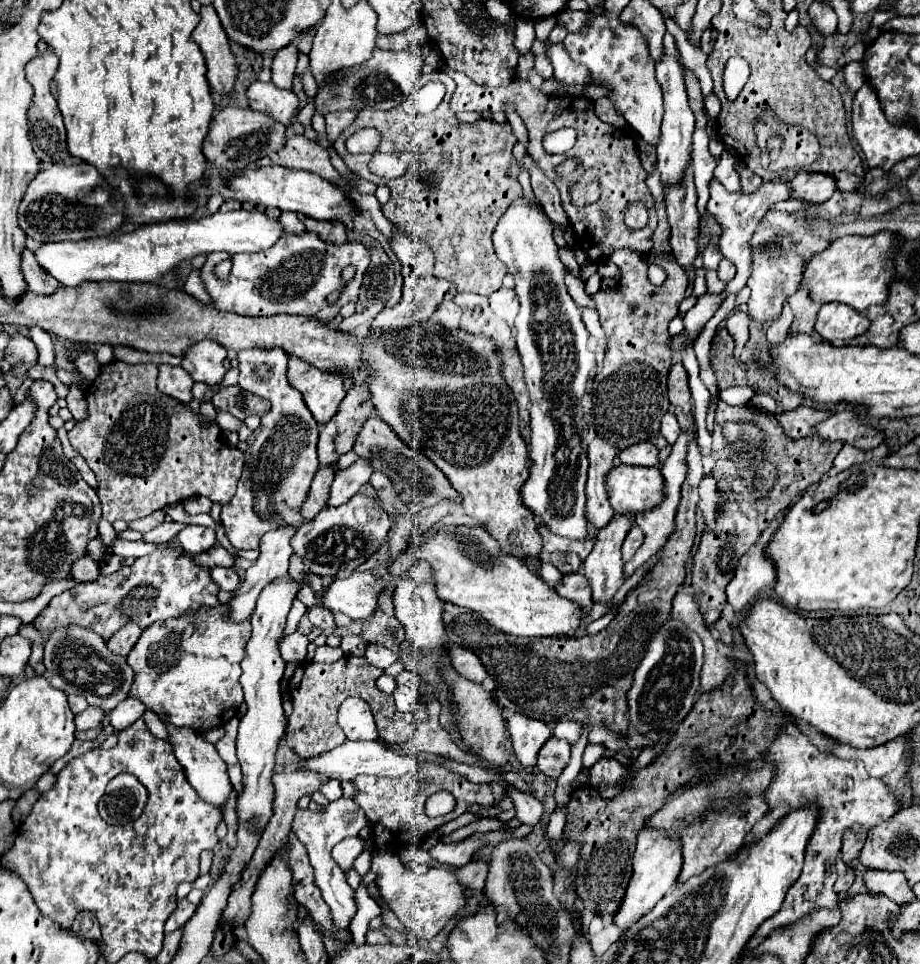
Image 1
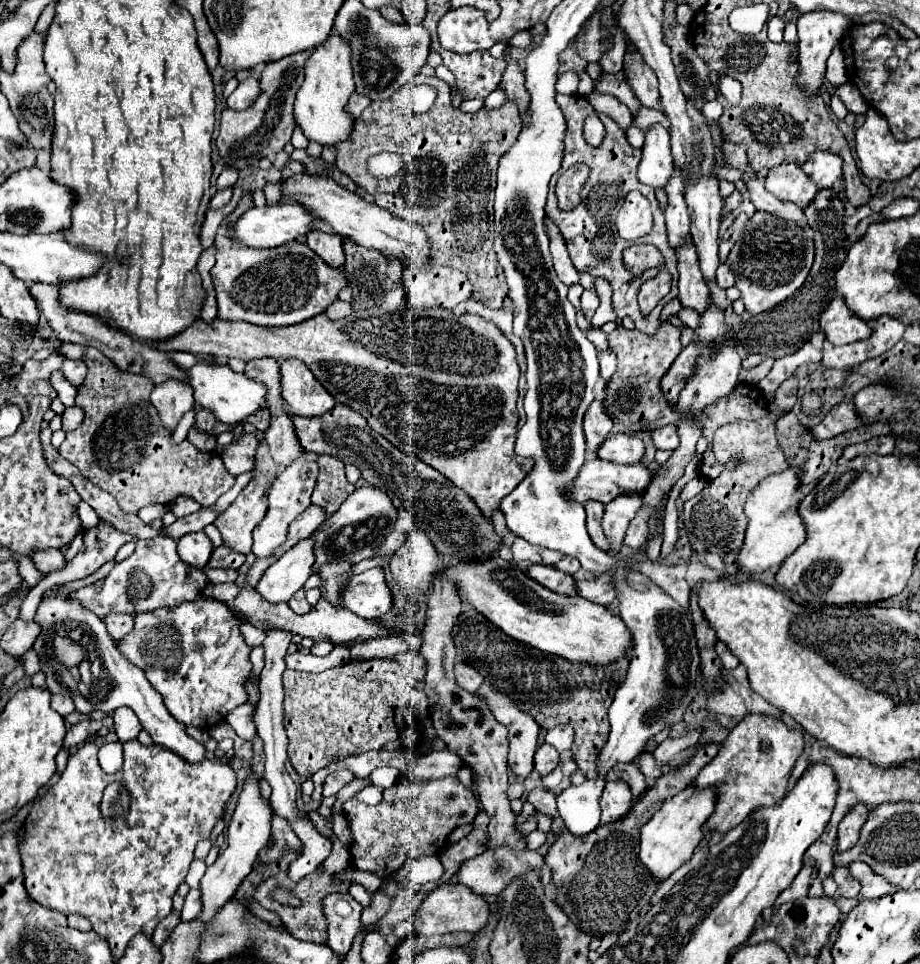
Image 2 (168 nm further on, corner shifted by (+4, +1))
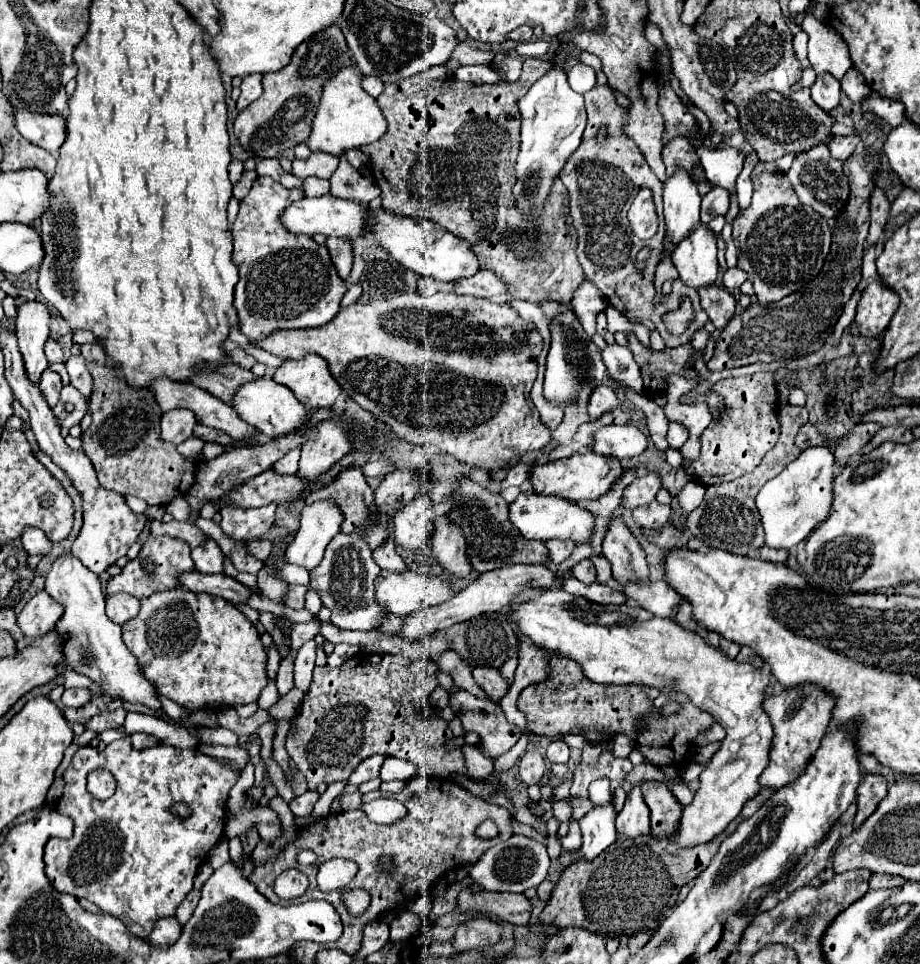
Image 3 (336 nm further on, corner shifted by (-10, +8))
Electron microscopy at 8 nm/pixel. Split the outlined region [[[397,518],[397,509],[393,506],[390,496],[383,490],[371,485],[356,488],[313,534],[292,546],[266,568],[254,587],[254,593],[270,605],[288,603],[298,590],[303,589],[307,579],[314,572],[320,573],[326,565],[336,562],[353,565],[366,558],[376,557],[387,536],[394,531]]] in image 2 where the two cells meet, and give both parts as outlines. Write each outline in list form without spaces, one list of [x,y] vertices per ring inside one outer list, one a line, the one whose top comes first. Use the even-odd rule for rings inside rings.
[[[367,485],[356,488],[347,499],[338,506],[338,510],[328,515],[308,539],[314,542],[314,563],[312,572],[320,573],[326,565],[336,562],[353,565],[366,558],[376,557],[380,553],[383,542],[394,531],[397,509],[392,504],[390,496],[383,490]]]
[[[304,538],[284,552],[266,568],[254,587],[254,593],[270,605],[288,603],[298,590],[303,589],[307,579],[314,573],[313,544],[310,539]]]

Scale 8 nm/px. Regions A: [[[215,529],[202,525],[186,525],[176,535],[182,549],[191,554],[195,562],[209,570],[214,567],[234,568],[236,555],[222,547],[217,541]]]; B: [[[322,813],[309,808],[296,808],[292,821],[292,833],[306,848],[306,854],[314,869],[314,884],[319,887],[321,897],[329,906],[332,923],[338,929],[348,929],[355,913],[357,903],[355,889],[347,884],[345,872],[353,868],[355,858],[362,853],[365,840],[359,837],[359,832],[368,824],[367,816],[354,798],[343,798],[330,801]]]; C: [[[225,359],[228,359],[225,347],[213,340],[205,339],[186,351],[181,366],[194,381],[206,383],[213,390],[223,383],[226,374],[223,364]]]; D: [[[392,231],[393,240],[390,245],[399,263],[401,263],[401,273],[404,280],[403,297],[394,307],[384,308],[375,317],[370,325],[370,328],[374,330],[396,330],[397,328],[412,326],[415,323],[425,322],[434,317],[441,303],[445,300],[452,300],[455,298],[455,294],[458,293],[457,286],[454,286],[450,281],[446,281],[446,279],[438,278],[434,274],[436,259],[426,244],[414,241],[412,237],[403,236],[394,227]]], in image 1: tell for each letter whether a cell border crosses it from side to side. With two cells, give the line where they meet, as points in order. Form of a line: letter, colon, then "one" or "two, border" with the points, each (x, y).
A: two, border (217, 542), (208, 550), (191, 555)
B: two, border (358, 836), (343, 838), (330, 851), (330, 855), (344, 872)
C: one
D: one

